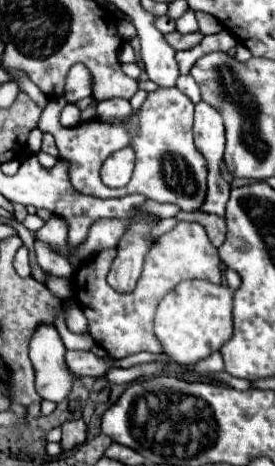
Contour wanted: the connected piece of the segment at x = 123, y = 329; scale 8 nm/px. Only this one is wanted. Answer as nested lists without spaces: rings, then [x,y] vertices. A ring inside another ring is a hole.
[[[180,221],[174,229],[170,229],[158,239],[158,245],[154,245],[154,249],[150,251],[150,257],[146,259],[142,275],[132,293],[118,293],[108,285],[106,275],[110,271],[112,259],[114,249],[100,251],[88,265],[76,269],[76,273],[72,275],[72,283],[74,283],[74,299],[84,307],[82,311],[88,319],[90,335],[94,337],[96,345],[106,349],[114,359],[122,359],[140,351],[162,353],[162,345],[154,335],[154,313],[160,299],[178,281],[184,279],[208,279],[214,283],[222,281],[218,249],[210,245],[210,239],[200,223]]]

